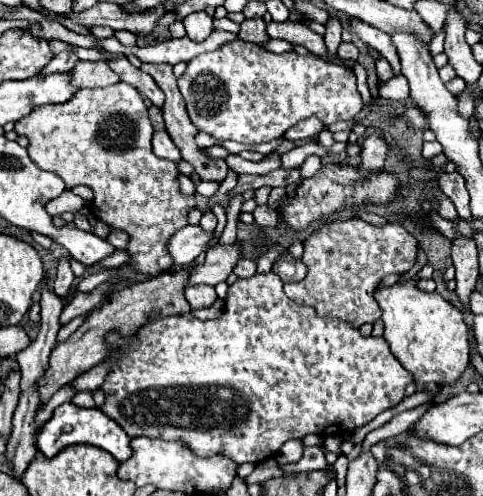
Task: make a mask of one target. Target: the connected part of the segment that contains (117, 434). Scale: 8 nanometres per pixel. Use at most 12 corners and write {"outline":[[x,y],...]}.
{"outline":[[59,405],[37,435],[53,457],[77,443],[95,445],[119,463],[131,437],[99,407]]}

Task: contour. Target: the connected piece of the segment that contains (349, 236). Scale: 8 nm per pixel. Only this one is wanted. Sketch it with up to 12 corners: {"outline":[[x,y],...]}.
{"outline":[[325,223],[285,293],[321,317],[375,323],[385,275],[415,265],[399,223]]}

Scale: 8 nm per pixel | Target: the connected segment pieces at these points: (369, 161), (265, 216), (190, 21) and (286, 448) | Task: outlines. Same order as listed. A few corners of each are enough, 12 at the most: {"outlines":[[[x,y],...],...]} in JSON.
{"outlines":[[[381,133],[363,141],[359,169],[381,169],[387,143]],[[267,205],[253,211],[255,222],[261,227],[277,228],[279,214]],[[205,13],[183,19],[187,37],[201,43],[213,31],[213,19]],[[290,439],[276,455],[281,465],[303,455],[301,439]]]}

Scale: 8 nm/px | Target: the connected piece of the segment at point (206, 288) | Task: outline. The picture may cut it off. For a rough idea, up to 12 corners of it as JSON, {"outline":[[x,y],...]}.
{"outline":[[211,285],[185,289],[191,309],[211,307],[217,293]]}

